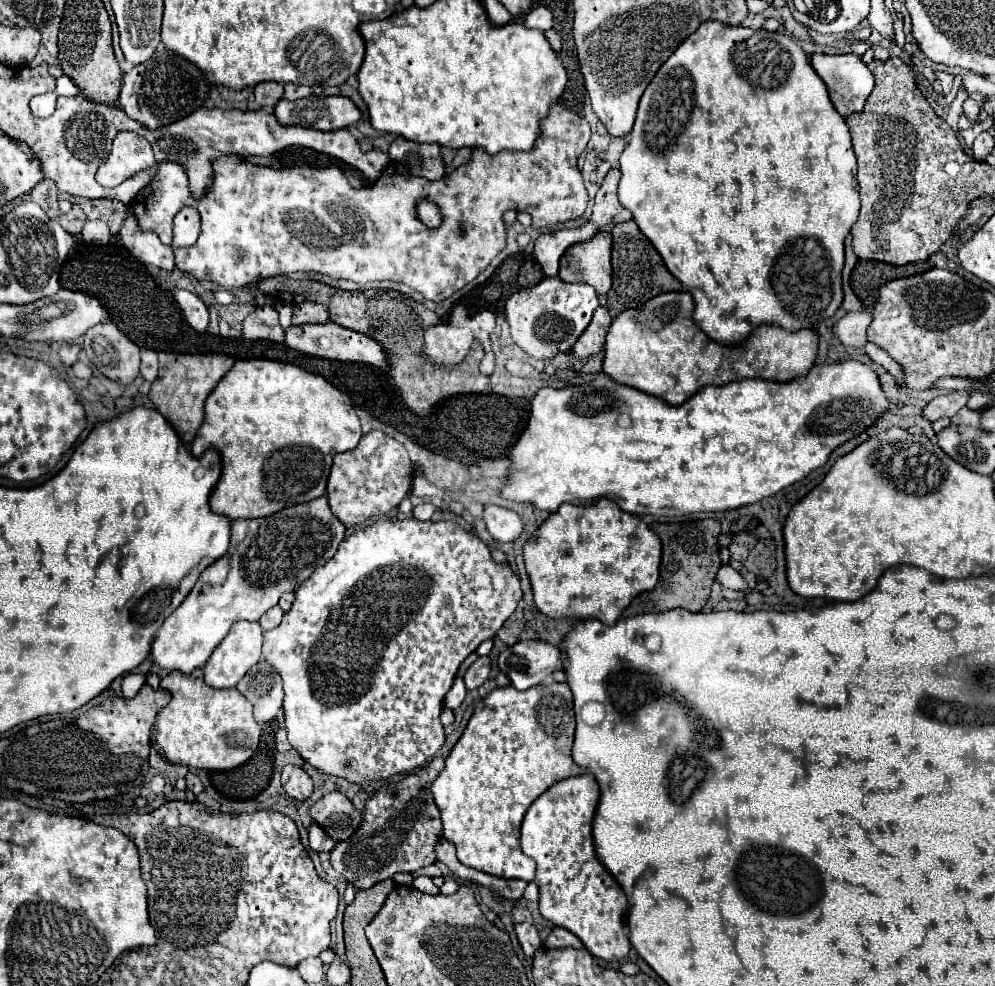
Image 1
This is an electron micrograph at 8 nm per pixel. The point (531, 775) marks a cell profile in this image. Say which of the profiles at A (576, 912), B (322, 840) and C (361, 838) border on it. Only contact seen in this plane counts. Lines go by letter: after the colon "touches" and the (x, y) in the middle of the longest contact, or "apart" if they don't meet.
A: touches (526, 811)
B: apart
C: touches (434, 800)

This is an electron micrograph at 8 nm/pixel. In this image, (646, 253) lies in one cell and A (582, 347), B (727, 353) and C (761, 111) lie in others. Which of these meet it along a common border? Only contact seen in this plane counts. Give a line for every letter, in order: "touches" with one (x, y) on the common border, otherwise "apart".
A: touches (608, 309)
B: touches (648, 300)
C: touches (658, 253)

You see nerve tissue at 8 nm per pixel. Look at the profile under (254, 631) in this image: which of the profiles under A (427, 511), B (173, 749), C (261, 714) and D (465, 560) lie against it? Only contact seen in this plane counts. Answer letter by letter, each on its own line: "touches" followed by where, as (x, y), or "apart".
A: apart
B: touches (210, 685)
C: touches (247, 671)
D: touches (261, 643)

